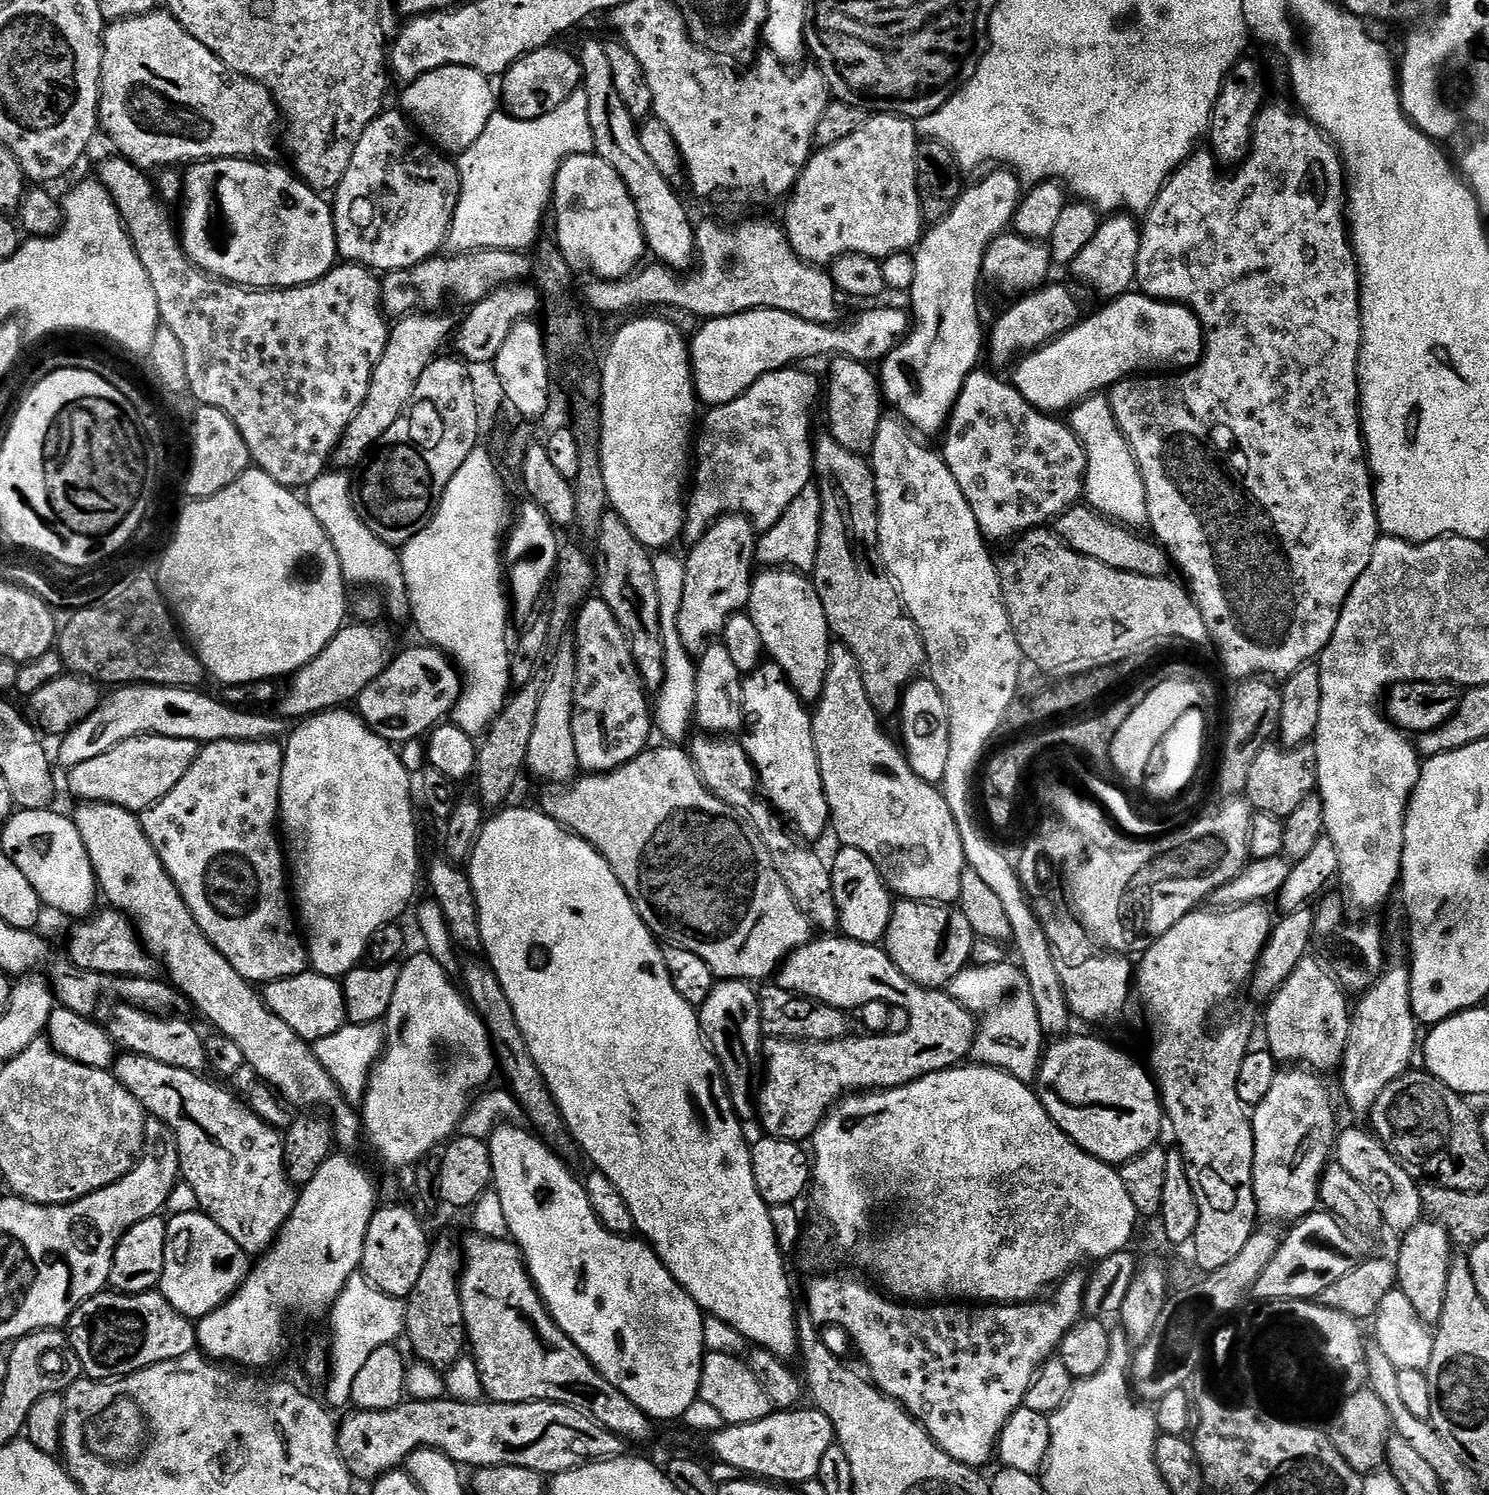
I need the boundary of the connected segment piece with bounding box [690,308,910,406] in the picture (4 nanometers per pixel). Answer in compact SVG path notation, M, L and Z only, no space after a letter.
M755 308L733 316L705 319L701 323L704 325L700 329L697 327L690 336L696 395L708 406L729 404L766 374L791 368L797 362L804 362L800 360L812 360L815 356L848 356L851 360L875 365L887 358L908 335L910 316L905 309L904 312L900 308L872 308L857 320L845 319L835 326L806 322L794 314L773 308Z

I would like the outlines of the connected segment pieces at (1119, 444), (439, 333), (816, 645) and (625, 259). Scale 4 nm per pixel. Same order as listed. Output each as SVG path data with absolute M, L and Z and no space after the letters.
M1097 394L1081 400L1071 409L1070 427L1080 439L1084 453L1088 456L1088 475L1084 482L1084 496L1087 503L1098 512L1129 528L1136 530L1148 524L1148 503L1146 486L1142 482L1136 455L1126 438L1120 433L1118 422L1112 413L1112 401L1107 395Z
M409 314L391 325L386 354L382 354L382 362L378 362L374 370L366 402L360 407L358 414L354 414L354 422L350 422L346 434L342 434L336 447L334 464L337 469L359 469L369 459L373 449L384 440L386 430L390 430L390 426L394 426L394 422L400 419L412 400L418 378L426 374L426 366L430 366L441 355L440 347L447 340L449 343L453 335L454 324L440 315L444 314Z
M768 566L760 571L752 578L746 615L754 622L754 627L762 637L767 659L784 671L789 686L796 691L798 698L804 701L805 705L815 705L826 686L826 674L834 643L832 631L826 622L826 610L822 610L822 598L818 598L818 590L803 572L797 572L787 566Z
M592 152L566 158L556 175L550 208L554 216L556 212L554 239L569 268L576 270L581 264L593 272L593 277L601 280L621 280L623 276L630 276L641 267L640 259L646 256L642 222L630 198L630 190L622 180L622 174L618 174L618 170L610 166L610 162Z

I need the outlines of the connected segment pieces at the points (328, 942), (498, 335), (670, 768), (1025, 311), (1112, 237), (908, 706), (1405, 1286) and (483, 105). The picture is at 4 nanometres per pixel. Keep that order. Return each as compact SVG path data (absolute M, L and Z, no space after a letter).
M347 707L334 708L331 712L319 712L316 716L309 716L307 718L301 719L300 724L296 729L291 732L287 737L288 744L284 748L284 765L282 766L282 786L280 787L280 819L278 821L279 827L282 829L282 844L286 849L286 864L290 869L290 888L294 893L294 908L298 913L298 924L302 929L302 935L306 941L306 947L308 949L308 962L311 968L311 971L322 974L323 976L331 976L333 978L343 978L347 976L348 972L357 967L367 957L368 955L368 943L370 938L374 938L374 934L382 926L387 924L395 924L401 918L400 915L408 908L408 903L412 900L412 895L416 892L416 875L421 875L422 864L420 868L420 836L416 833L416 812L412 809L412 780L413 777L410 775L407 766L400 761L399 751L393 745L389 744L387 740L383 740L373 728L364 721L364 719L358 715L355 711L349 710Z
M521 282L510 284L506 288L494 289L486 299L479 300L477 304L473 304L467 309L468 317L455 329L455 355L472 366L477 366L476 364L491 365L495 361L498 350L502 350L502 342L506 342L510 330L514 330L514 326L519 320L535 317L541 308L541 294L531 283Z
M649 747L638 758L634 758L629 764L623 764L621 768L616 768L612 772L584 774L571 784L549 787L548 793L541 798L539 807L551 820L556 820L569 832L581 836L604 855L605 862L610 866L610 870L614 870L618 882L626 890L626 894L632 900L632 905L636 907L638 914L644 919L644 924L652 931L653 936L657 938L665 936L669 940L667 942L669 945L685 948L691 950L693 954L698 954L698 958L702 958L702 962L706 962L706 966L710 966L712 973L720 980L767 981L775 977L780 965L793 950L813 939L813 926L804 917L802 910L798 910L794 898L790 898L790 890L786 890L786 882L778 878L778 870L774 870L774 862L770 858L768 847L764 844L764 839L758 834L756 827L752 825L752 821L741 815L737 808L730 806L722 798L708 791L691 755L685 749L684 752L680 749L683 747L664 747L668 748Z
M1049 282L1043 288L1021 295L1017 304L1012 304L990 328L990 352L996 364L1011 365L1021 354L1035 352L1050 341L1056 340L1063 332L1069 332L1075 324L1080 323L1080 300L1072 288L1064 284Z
M1112 214L1101 219L1098 234L1094 234L1086 250L1074 258L1070 272L1082 283L1089 284L1098 295L1108 296L1104 298L1129 295L1136 284L1141 231L1137 217L1132 214Z
M917 678L904 690L904 696L900 699L900 736L902 751L908 758L908 764L918 774L920 780L928 784L939 785L946 774L946 758L950 749L950 726L948 725L947 706L943 702L932 680L929 678Z
M1433 1222L1415 1224L1403 1233L1400 1253L1394 1256L1398 1290L1406 1294L1415 1313L1424 1324L1436 1325L1442 1318L1442 1301L1446 1299L1446 1274L1450 1273L1454 1243L1442 1225Z
M442 67L411 81L405 88L401 105L403 111L433 145L450 154L469 149L482 136L498 108L491 79L473 68Z

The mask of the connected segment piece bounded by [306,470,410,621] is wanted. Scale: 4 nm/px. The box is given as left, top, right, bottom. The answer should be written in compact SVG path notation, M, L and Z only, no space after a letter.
M340 470L325 471L324 475L308 485L307 506L314 514L314 518L318 518L322 530L326 530L340 559L345 581L349 585L369 584L372 588L381 588L384 591L382 600L386 605L386 612L389 612L396 620L407 621L410 609L404 571L400 565L400 552L393 545L382 542L382 538L378 538L378 534L370 530L370 526L365 522L357 501L354 499L353 481L351 484L344 476L347 475Z

